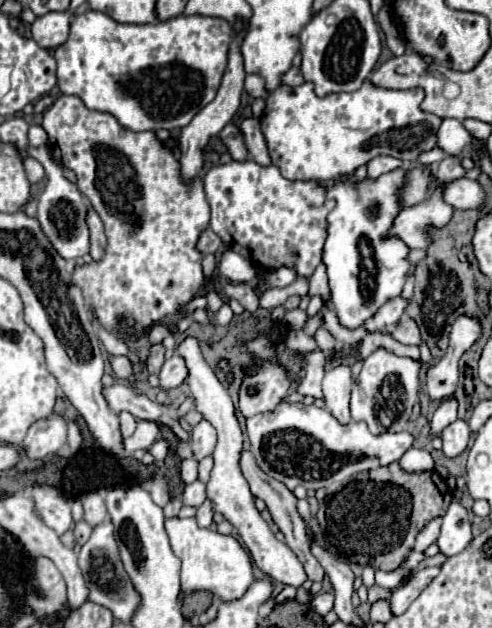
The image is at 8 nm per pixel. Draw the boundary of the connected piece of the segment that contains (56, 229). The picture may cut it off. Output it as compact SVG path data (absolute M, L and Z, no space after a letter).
M27 145L25 151L45 167L45 175L47 175L47 185L45 185L45 191L39 195L39 207L37 207L37 219L41 223L43 233L47 235L47 239L53 243L53 247L63 259L83 257L85 253L89 253L89 229L85 223L85 215L89 207L87 199L81 195L81 191L73 183L69 183L63 177L61 165L55 163L55 159L49 153L49 147Z

